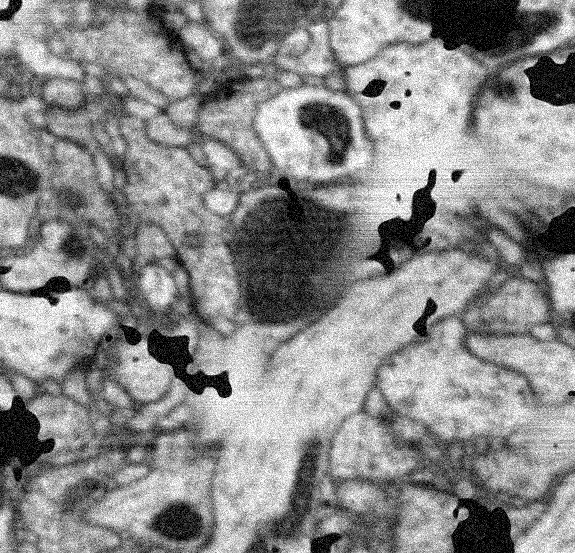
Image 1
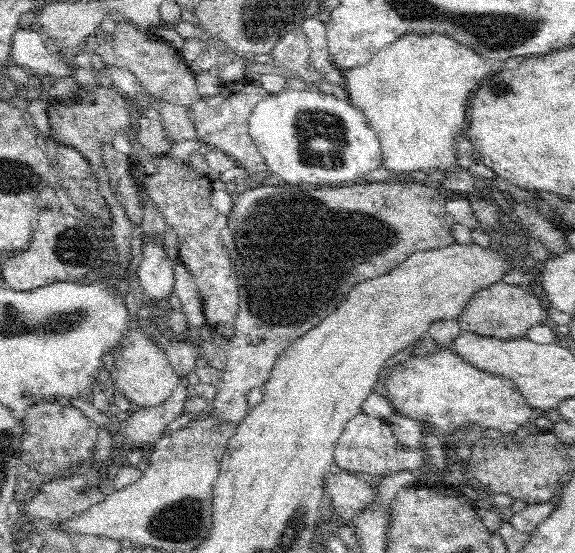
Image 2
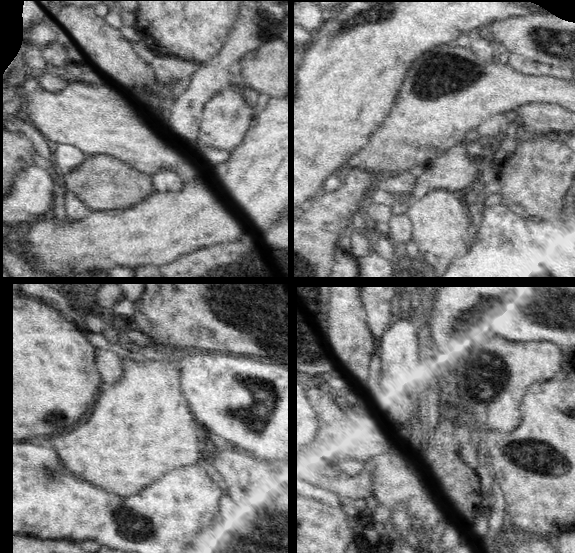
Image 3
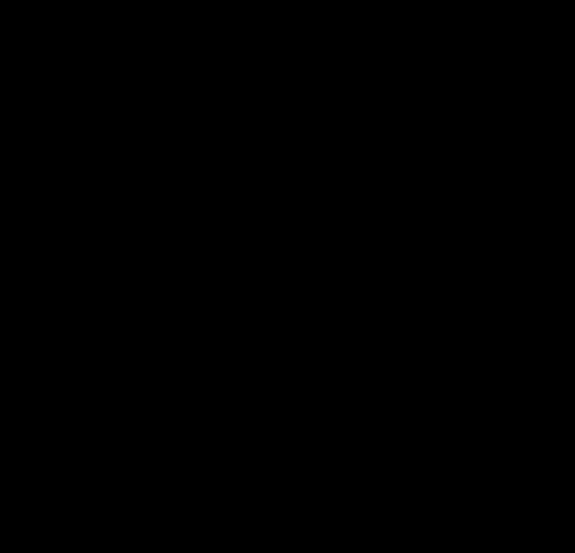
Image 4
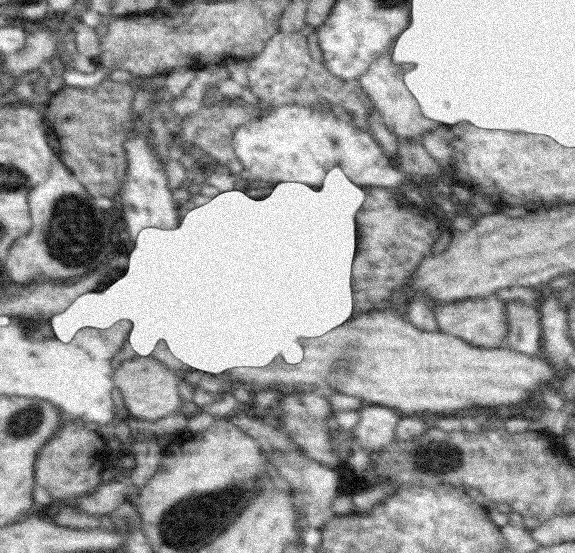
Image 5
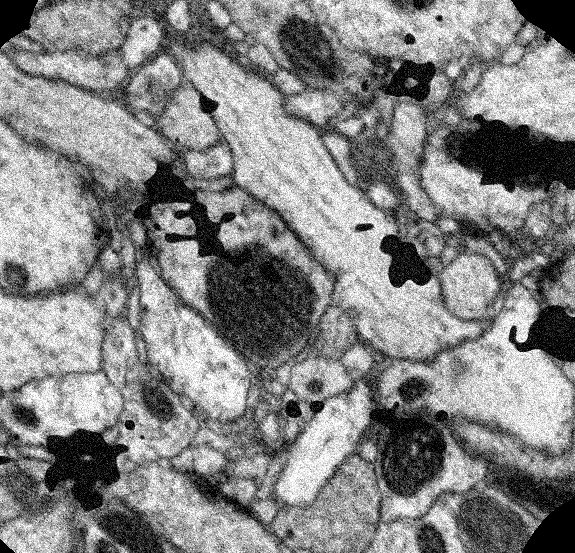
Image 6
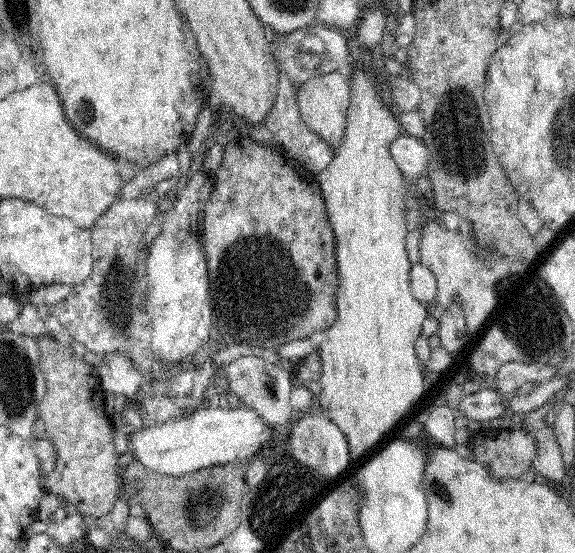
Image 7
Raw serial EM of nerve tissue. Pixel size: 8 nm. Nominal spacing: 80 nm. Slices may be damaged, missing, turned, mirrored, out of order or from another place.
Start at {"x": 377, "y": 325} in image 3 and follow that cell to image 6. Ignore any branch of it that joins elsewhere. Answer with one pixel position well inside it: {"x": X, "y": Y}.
{"x": 277, "y": 156}

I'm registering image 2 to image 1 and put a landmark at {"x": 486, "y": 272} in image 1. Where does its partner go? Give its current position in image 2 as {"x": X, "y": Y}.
{"x": 486, "y": 272}

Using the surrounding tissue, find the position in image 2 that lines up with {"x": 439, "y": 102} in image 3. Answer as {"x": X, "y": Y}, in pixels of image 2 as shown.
{"x": 177, "y": 495}

